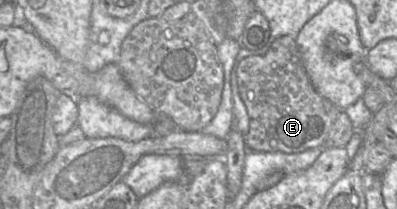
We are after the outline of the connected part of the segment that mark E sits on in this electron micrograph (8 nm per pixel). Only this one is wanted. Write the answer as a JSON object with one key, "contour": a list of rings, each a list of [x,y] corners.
{"contour":[[[290,36],[273,39],[262,55],[235,61],[232,70],[249,117],[249,129],[244,136],[248,151],[292,154],[321,147],[338,115],[344,111],[316,91],[303,66],[299,48]]]}

